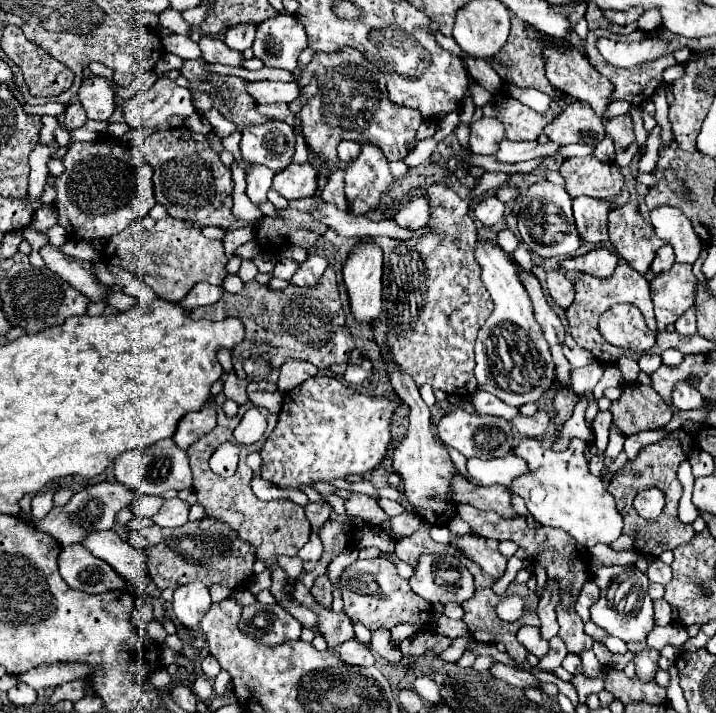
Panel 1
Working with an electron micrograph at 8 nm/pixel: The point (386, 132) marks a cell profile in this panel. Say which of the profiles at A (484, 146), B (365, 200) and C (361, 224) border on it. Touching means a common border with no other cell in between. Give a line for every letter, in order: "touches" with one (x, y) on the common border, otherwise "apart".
A: apart
B: touches (379, 148)
C: apart

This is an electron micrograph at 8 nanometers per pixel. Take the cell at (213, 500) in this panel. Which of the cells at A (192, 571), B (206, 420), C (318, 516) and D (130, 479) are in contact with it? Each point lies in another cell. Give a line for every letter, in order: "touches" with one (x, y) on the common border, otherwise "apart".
A: touches (235, 532)
B: touches (207, 433)
C: touches (307, 519)
D: touches (190, 467)

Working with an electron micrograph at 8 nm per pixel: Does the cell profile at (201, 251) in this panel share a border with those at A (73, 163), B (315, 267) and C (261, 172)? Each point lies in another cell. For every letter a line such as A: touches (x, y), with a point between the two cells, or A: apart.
A: touches (119, 231)
B: apart
C: apart

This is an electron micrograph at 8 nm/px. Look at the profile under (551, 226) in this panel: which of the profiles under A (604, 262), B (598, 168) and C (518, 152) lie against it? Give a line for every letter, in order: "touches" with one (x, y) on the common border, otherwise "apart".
A: touches (566, 258)
B: touches (568, 193)
C: apart

